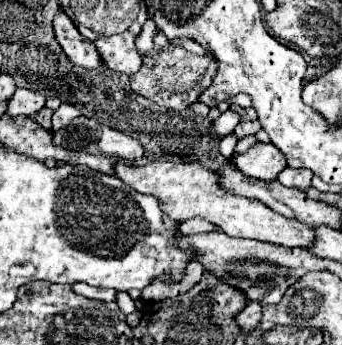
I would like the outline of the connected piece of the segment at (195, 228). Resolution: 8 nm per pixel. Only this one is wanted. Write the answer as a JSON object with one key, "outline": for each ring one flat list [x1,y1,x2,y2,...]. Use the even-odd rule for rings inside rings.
{"outline":[[193,218,193,220,185,220,179,224,179,230,183,234,199,234,199,232,213,232,217,230,211,222,207,220,201,220,201,218]]}

